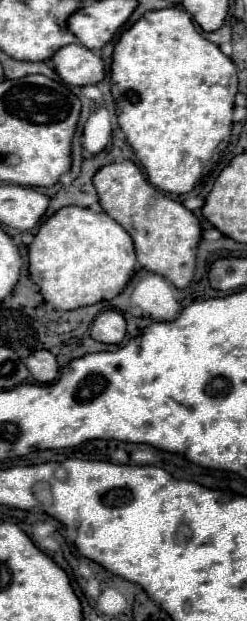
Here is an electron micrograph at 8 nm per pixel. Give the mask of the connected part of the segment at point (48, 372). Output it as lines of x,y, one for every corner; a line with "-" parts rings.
38,349
26,359
26,367
30,375
40,383
52,383
58,375
56,357
48,349

